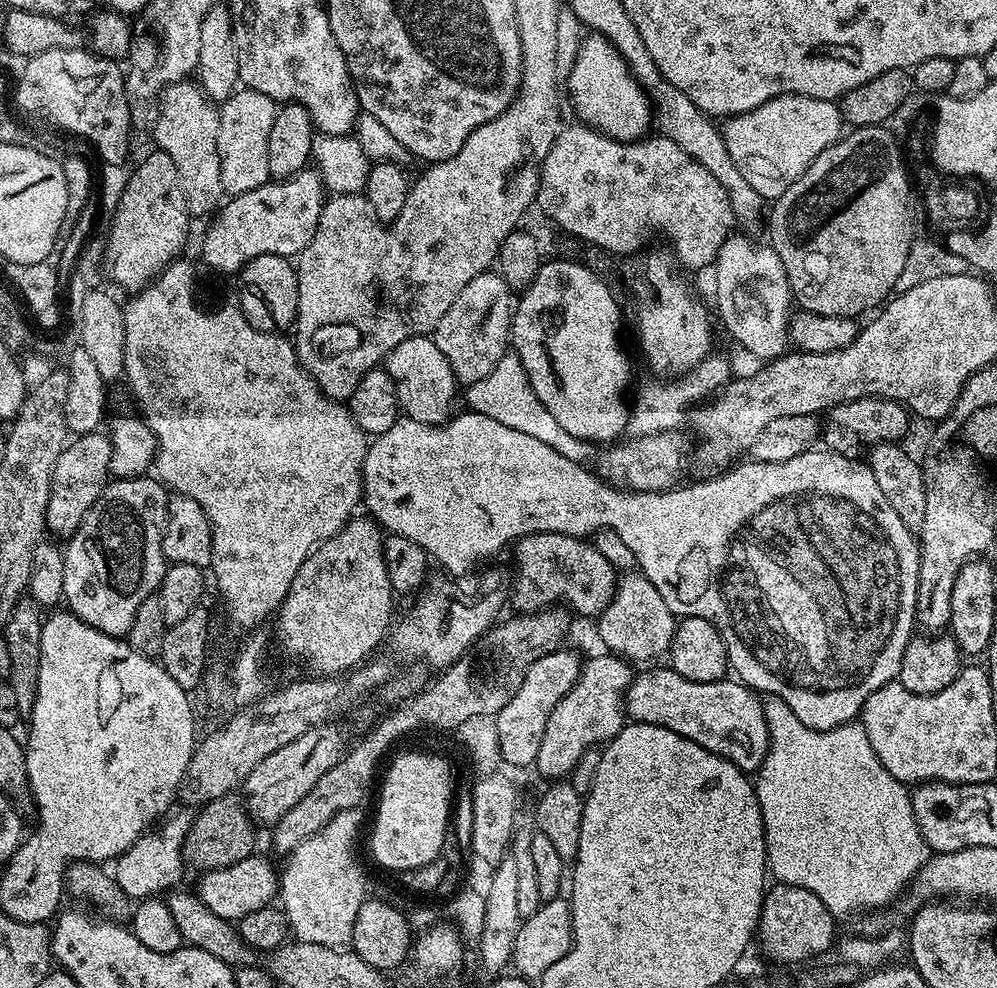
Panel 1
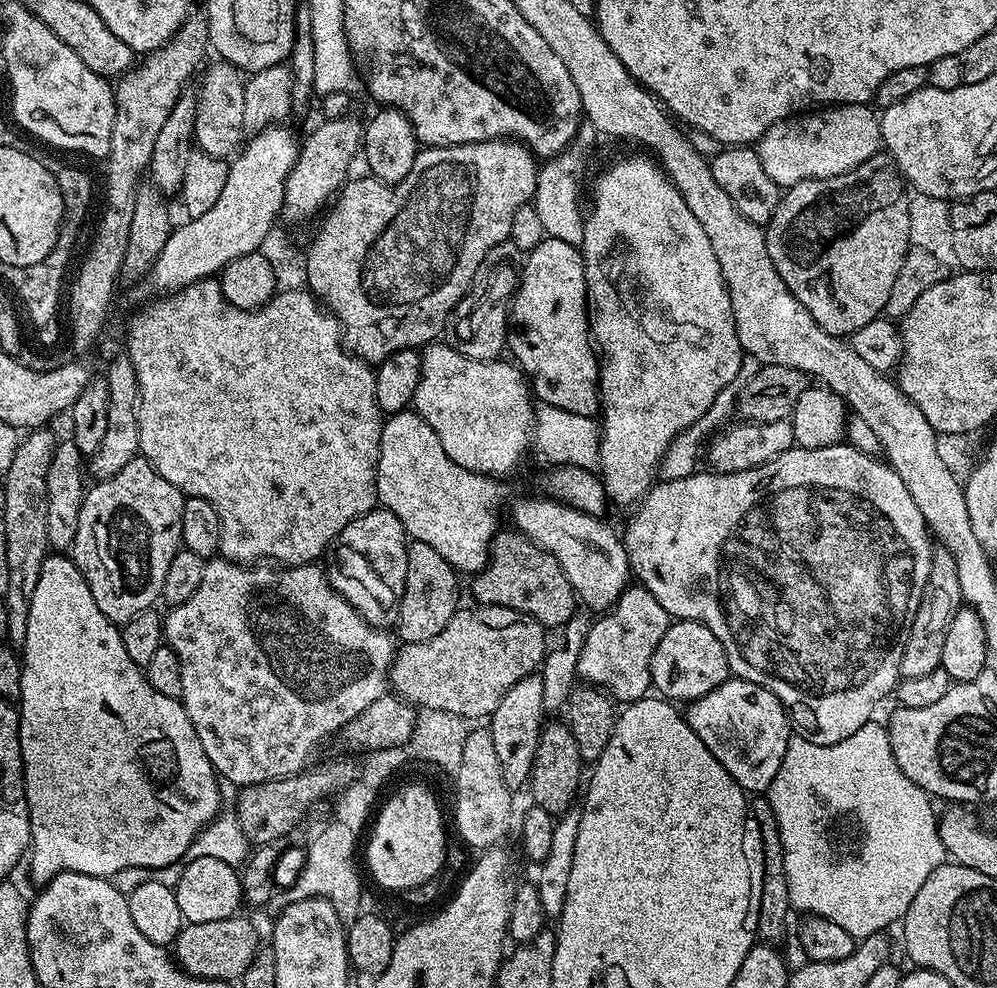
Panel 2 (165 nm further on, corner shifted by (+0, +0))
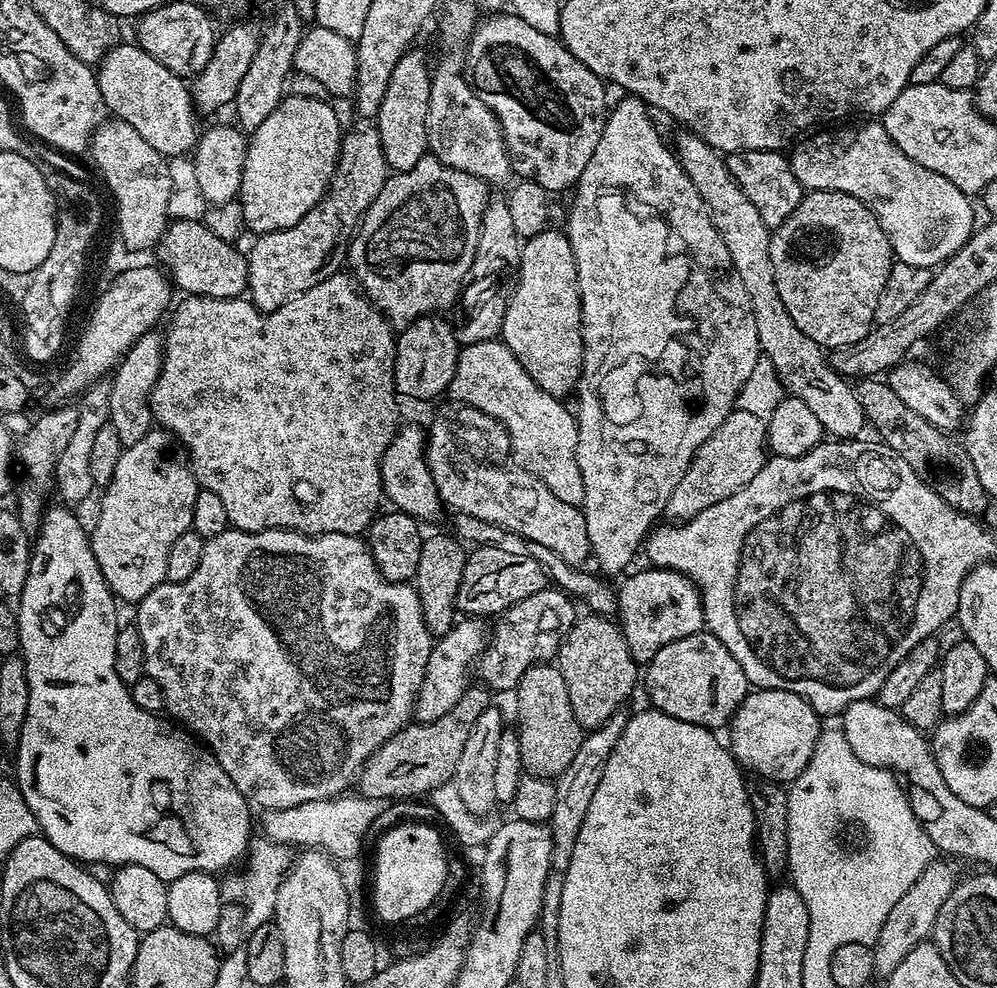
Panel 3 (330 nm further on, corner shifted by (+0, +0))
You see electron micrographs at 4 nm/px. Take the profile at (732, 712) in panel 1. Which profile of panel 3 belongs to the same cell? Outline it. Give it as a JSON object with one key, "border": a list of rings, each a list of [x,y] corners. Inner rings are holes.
{"border":[[[756,688],[749,691],[748,697],[736,707],[736,713],[732,715],[730,727],[727,729],[727,732],[729,731],[727,743],[730,745],[732,757],[745,773],[753,772],[753,777],[766,780],[791,782],[798,778],[798,774],[802,774],[802,770],[806,768],[814,754],[814,746],[822,731],[820,723],[822,723],[820,713],[815,712],[810,702],[806,702],[798,694],[777,688]]]}

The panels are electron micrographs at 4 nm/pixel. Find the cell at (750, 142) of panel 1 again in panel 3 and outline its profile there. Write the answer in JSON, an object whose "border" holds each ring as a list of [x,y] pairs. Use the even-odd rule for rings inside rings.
{"border":[[[883,123],[836,128],[832,136],[824,131],[809,135],[809,140],[801,139],[791,149],[794,178],[805,190],[841,192],[858,198],[878,218],[899,263],[935,269],[972,237],[978,221],[968,201],[969,193],[958,190],[942,174],[906,158],[886,134]]]}

